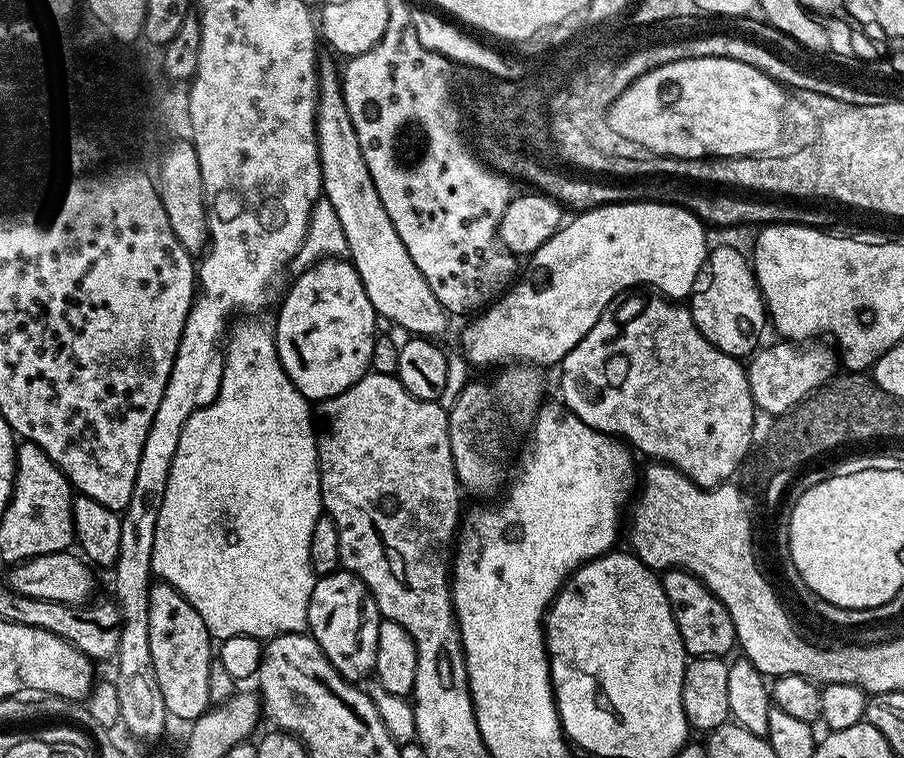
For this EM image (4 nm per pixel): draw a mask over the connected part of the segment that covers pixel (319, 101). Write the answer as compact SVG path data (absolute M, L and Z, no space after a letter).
M321 59L318 64L320 93L316 99L316 141L322 170L322 196L334 206L338 222L342 222L342 234L346 234L346 246L351 264L362 278L366 298L374 306L377 317L389 320L416 338L440 338L448 328L449 313L434 298L430 282L414 266L414 258L406 254L378 190L374 190L374 178L366 170L366 158L362 158L362 146L358 146L358 134L354 134L354 122L350 122L350 110L346 110L344 91L340 85L338 68Z

